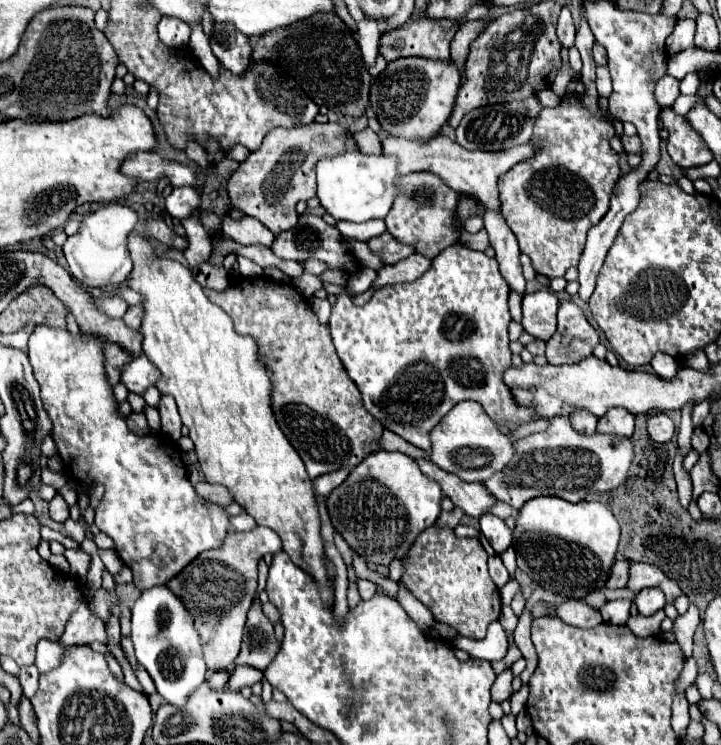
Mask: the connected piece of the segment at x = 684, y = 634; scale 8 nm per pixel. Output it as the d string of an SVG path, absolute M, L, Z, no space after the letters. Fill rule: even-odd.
M690 602L688 612L674 620L674 628L672 630L676 634L676 642L680 644L680 648L682 648L686 658L692 656L692 636L694 636L698 624L700 624L700 612L692 602Z

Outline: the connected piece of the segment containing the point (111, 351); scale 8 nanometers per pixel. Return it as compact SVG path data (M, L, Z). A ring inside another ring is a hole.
M112 342L106 344L104 356L106 356L106 372L108 372L110 384L120 382L122 368L124 368L130 360L134 360L134 356L132 356L130 352L126 352L124 348L118 348L118 344L112 344Z

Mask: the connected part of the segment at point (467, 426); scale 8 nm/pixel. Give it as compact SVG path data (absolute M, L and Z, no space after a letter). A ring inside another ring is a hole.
M478 402L456 404L448 412L446 420L442 420L438 428L434 428L430 440L432 440L432 456L430 456L432 462L444 468L446 472L458 474L466 482L486 482L492 474L504 470L514 456L512 440L498 430L498 426L492 422L492 418L484 412L482 404ZM482 454L488 454L492 458L486 466L480 464Z

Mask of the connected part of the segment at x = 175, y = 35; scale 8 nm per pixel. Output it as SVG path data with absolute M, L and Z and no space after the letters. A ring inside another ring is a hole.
M164 16L158 24L158 36L160 36L160 42L170 48L184 48L188 44L190 30L186 28L186 24L182 24L182 20Z

